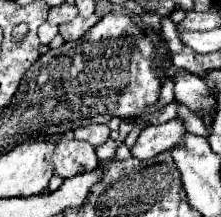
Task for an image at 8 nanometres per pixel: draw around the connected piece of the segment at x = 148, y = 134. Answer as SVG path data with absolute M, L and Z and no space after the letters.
M172 119L168 123L156 125L156 127L146 127L140 137L136 139L134 147L130 149L132 157L136 159L152 159L162 151L168 151L180 143L180 137L186 133L184 125L178 119Z

